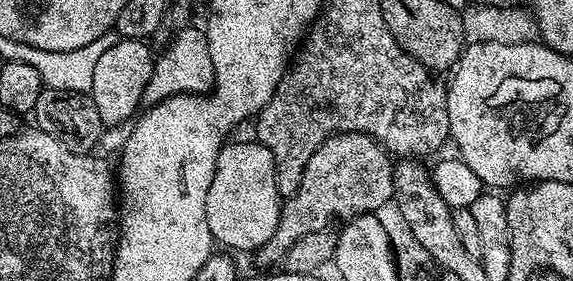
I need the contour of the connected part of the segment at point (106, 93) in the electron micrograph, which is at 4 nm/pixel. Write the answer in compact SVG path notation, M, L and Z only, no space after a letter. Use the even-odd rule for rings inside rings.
M116 39L113 47L109 47L109 51L101 55L101 59L97 59L97 68L93 70L93 87L89 95L93 103L97 103L97 115L101 115L104 126L126 126L140 112L145 87L156 61L156 54L151 53L147 45L150 44L146 40Z

